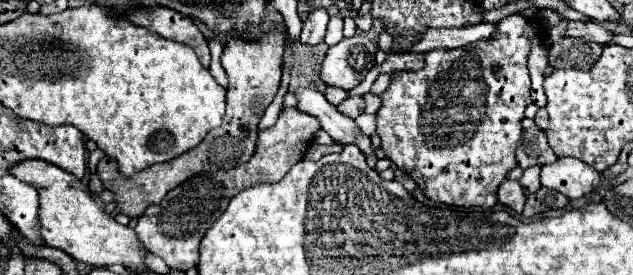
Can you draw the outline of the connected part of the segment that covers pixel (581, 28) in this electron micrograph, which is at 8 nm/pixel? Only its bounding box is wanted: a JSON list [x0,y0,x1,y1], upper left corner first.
[565,21,613,45]

